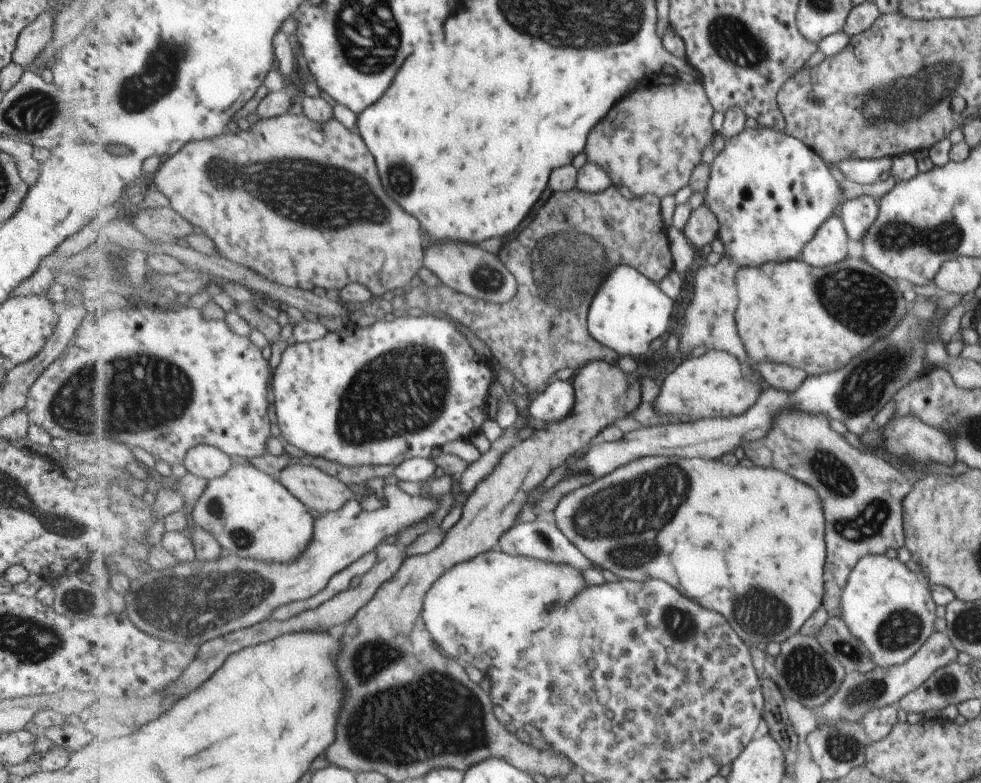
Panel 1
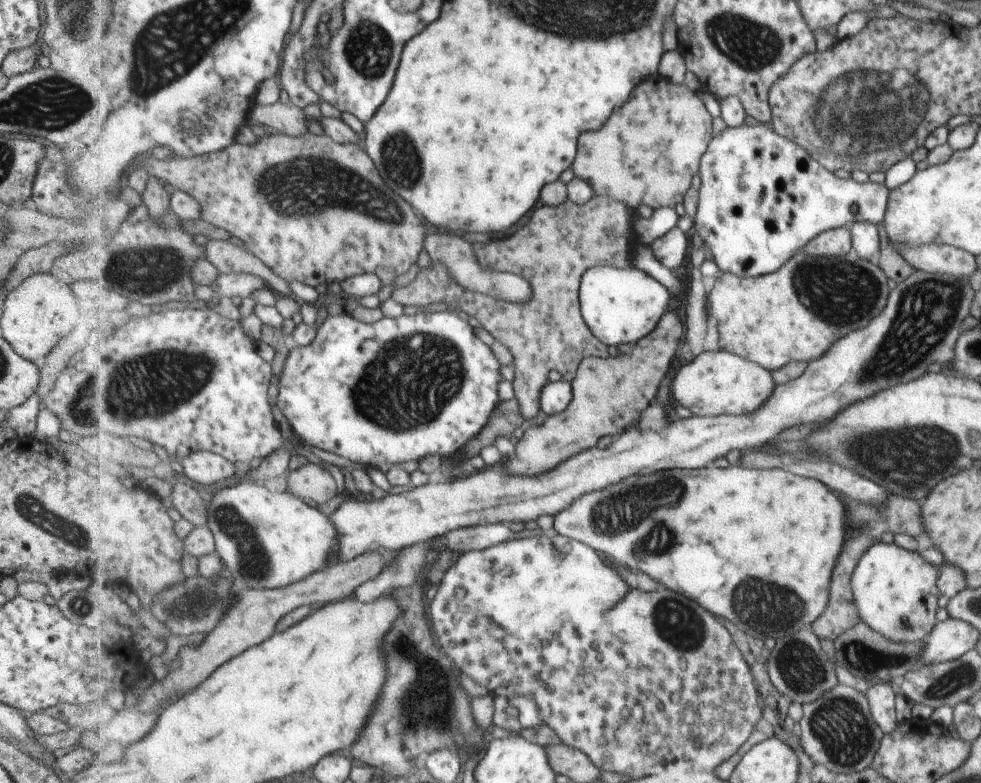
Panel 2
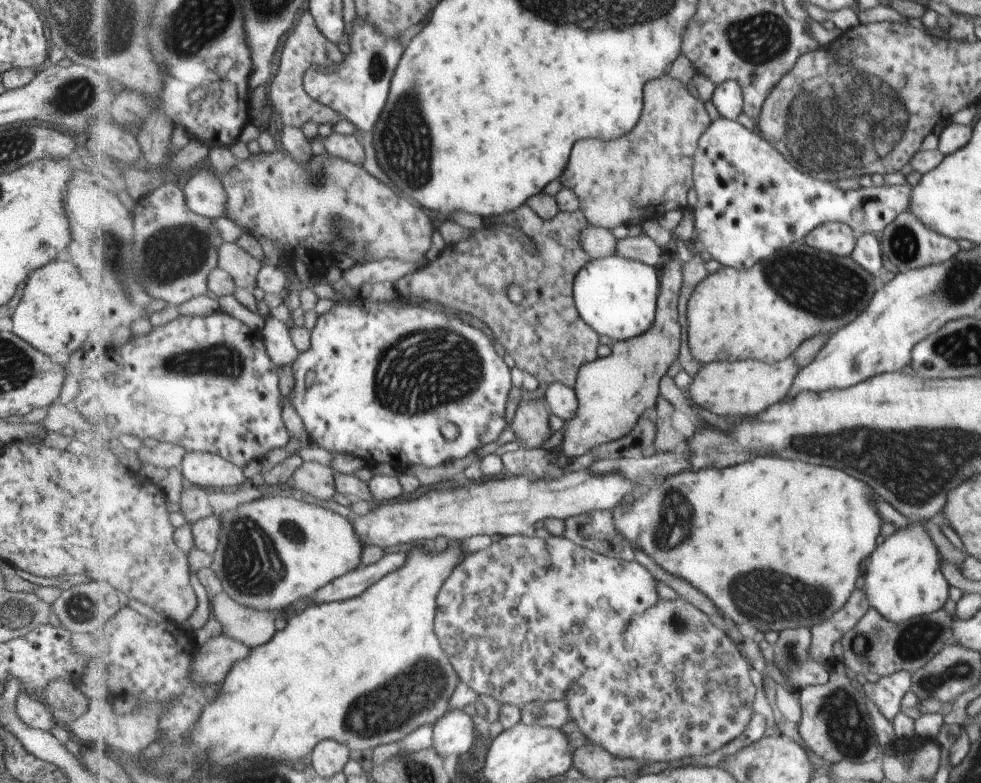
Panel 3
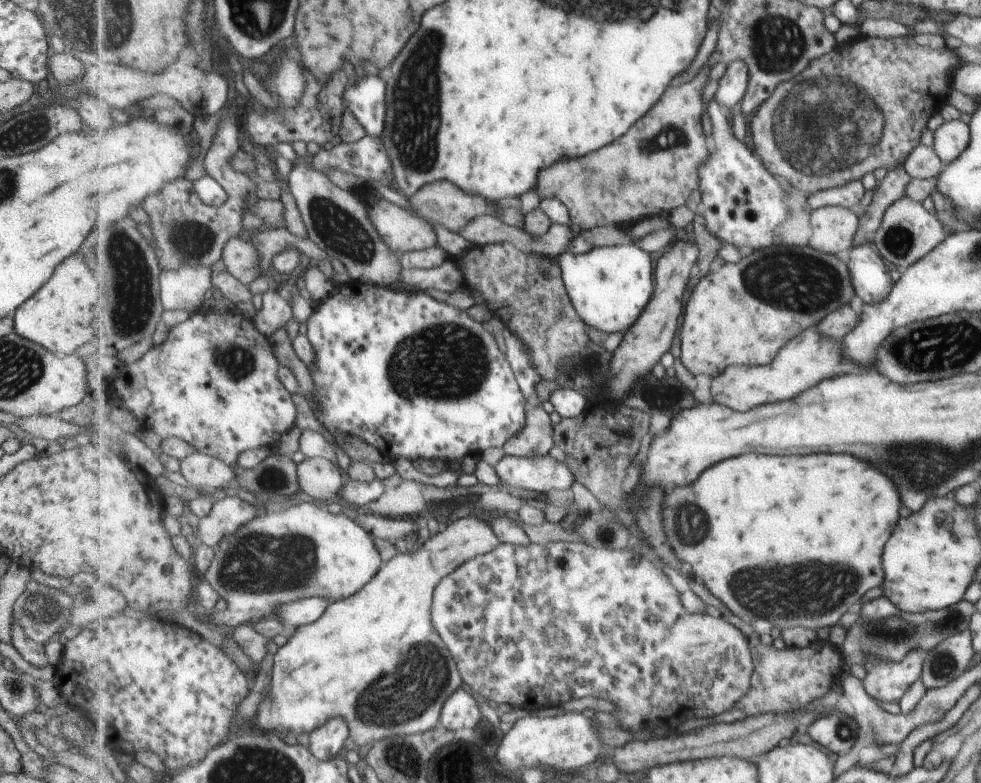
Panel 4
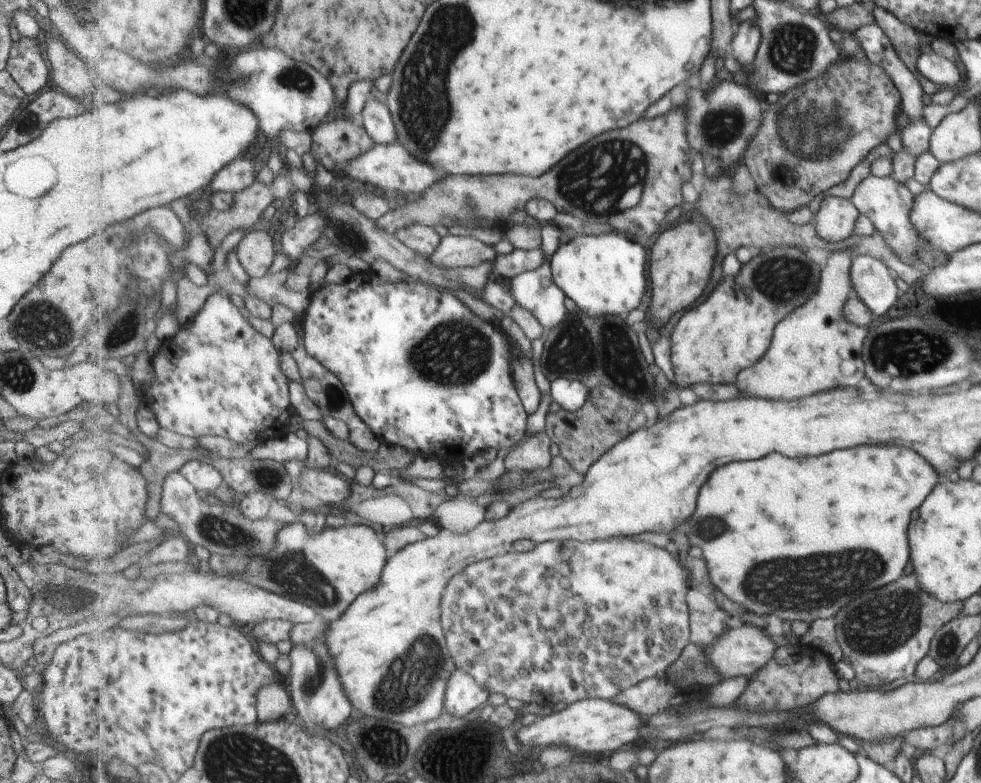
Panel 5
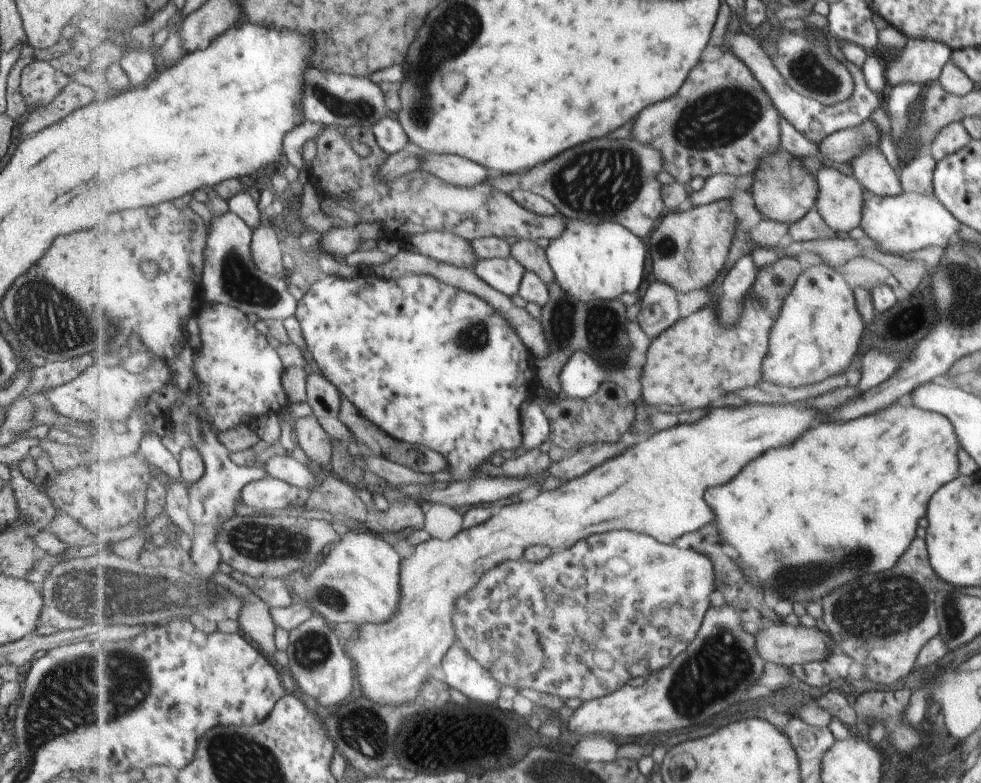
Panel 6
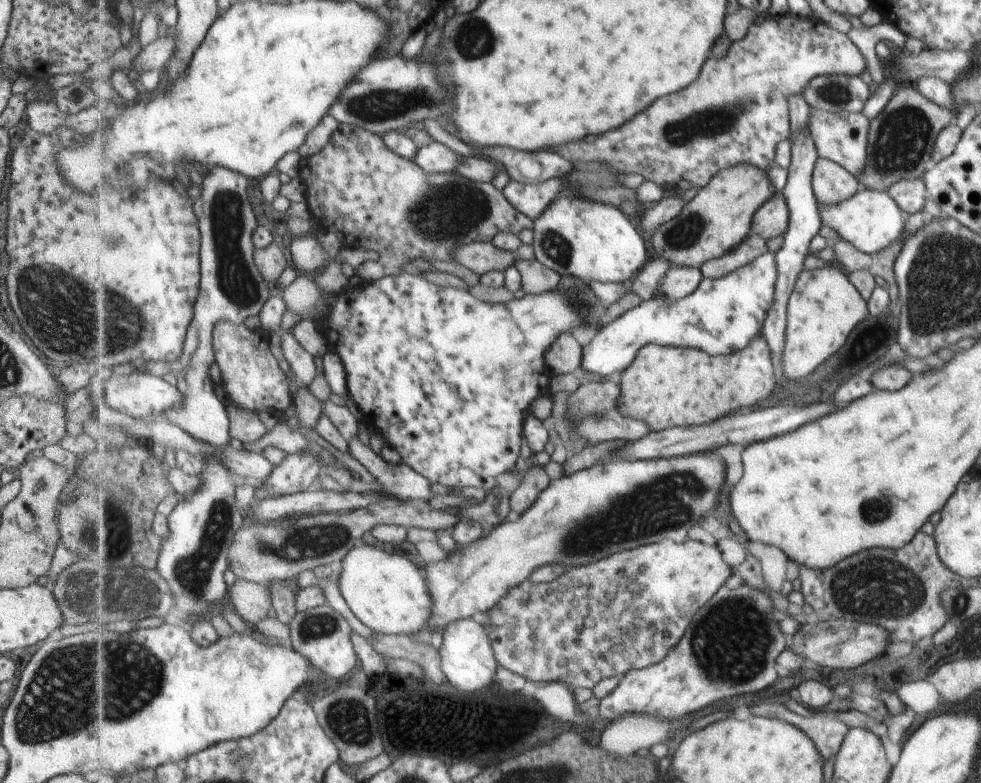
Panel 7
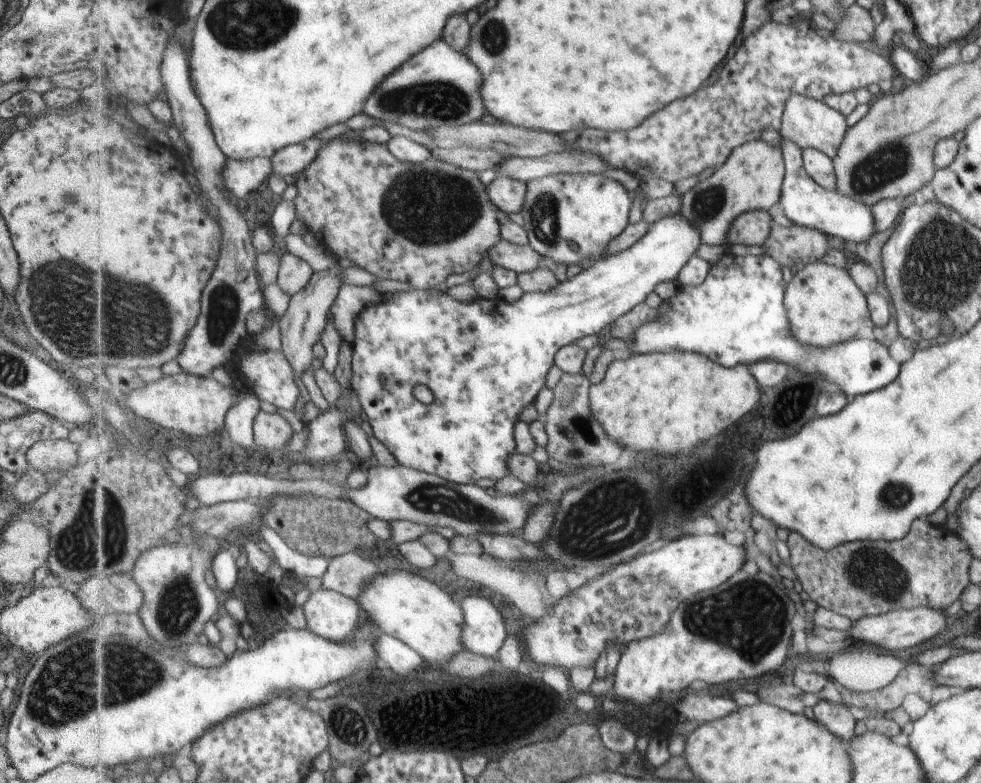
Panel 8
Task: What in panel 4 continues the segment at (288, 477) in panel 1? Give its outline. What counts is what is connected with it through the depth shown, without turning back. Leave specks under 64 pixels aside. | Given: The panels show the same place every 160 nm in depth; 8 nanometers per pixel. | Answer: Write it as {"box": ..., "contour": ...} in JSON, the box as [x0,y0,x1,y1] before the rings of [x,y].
{"box":[297,458,345,500],"contour":[[[305,458],[298,464],[297,471],[300,487],[314,500],[335,498],[345,484],[339,466],[328,458]]]}

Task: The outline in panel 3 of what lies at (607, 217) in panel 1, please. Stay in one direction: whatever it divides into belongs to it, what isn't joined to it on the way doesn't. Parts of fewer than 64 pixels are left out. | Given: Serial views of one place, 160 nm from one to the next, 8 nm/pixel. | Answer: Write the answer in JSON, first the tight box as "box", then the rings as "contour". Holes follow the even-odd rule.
{"box":[395,207,600,450],"contour":[[[531,207],[527,208],[527,216],[523,216],[522,222],[518,224],[505,224],[505,228],[503,226],[499,230],[491,230],[483,226],[466,241],[454,245],[446,244],[445,249],[433,262],[395,282],[397,293],[402,298],[406,294],[411,294],[481,319],[492,330],[496,342],[500,343],[505,352],[515,360],[515,366],[527,371],[538,380],[537,389],[523,389],[533,394],[533,398],[522,400],[510,425],[514,432],[514,439],[510,442],[515,442],[518,450],[538,449],[553,433],[549,428],[551,410],[545,402],[546,385],[559,381],[574,388],[581,366],[599,358],[597,350],[599,350],[600,334],[591,328],[586,320],[583,320],[575,302],[575,277],[593,259],[579,242],[579,232],[592,224],[587,220],[583,210],[572,213],[559,212],[555,218],[545,220],[535,211],[531,212],[531,209]],[[515,284],[525,285],[531,292],[526,301],[521,304],[515,304],[508,294],[508,289]]]}

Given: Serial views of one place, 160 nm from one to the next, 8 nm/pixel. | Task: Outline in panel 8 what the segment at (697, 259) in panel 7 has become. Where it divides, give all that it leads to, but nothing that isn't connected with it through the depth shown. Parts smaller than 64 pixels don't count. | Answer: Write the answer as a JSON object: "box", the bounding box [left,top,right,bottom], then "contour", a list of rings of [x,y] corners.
{"box":[681,139,785,246],"contour":[[[762,139],[752,140],[735,148],[729,160],[712,175],[696,183],[682,198],[681,214],[702,232],[708,245],[725,246],[726,236],[734,220],[747,211],[767,211],[781,196],[785,161],[780,146],[771,146]]]}

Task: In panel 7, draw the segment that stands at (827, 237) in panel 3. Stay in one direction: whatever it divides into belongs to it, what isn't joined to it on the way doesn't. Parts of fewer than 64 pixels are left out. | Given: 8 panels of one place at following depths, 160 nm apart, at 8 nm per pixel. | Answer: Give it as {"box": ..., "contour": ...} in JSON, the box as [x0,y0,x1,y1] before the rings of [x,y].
{"box":[812,157,859,203],"contour":[[[817,157],[812,168],[812,191],[819,203],[835,203],[850,197],[859,184],[856,178],[829,159]]]}

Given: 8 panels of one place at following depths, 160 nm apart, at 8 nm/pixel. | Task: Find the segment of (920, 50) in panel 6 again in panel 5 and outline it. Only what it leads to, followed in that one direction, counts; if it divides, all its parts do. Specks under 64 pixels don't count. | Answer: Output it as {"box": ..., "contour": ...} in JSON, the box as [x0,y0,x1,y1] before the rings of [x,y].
{"box":[916,51,958,88],"contour":[[[934,51],[916,56],[916,69],[936,88],[955,86],[958,80],[955,63],[940,57]]]}

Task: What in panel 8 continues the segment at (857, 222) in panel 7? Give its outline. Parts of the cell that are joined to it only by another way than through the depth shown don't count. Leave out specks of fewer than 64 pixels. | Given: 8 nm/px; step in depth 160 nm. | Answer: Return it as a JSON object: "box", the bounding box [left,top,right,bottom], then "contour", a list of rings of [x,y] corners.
{"box":[777,139,876,243],"contour":[[[782,139],[780,148],[782,159],[785,161],[785,174],[781,184],[781,196],[777,203],[787,220],[799,226],[827,233],[829,237],[837,236],[845,243],[865,241],[876,232],[872,228],[869,205],[864,205],[861,201],[853,201],[841,193],[828,191],[815,184],[802,167],[801,149],[793,141]]]}

